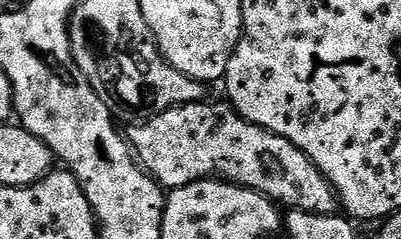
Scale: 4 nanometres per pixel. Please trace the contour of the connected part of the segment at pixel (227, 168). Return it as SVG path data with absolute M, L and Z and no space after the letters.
M211 100L175 105L161 115L148 117L142 123L136 124L139 126L129 133L131 148L139 164L150 173L153 180L163 186L164 190L180 189L189 183L215 178L229 181L233 185L244 185L246 189L257 191L287 209L300 209L317 215L340 212L341 206L335 189L313 163L313 159L305 155L305 151L289 143L289 139L270 133L260 125L249 123L229 103Z

